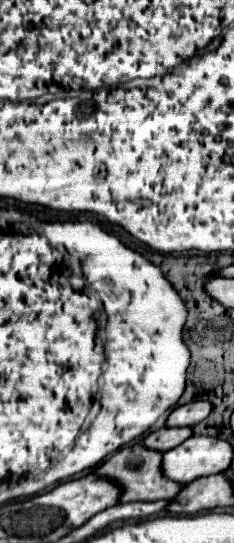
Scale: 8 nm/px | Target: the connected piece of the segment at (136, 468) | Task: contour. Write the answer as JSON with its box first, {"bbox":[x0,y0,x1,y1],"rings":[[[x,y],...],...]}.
{"bbox":[93,442,181,502],"rings":[[[131,442],[117,450],[109,460],[105,460],[101,466],[97,466],[93,472],[99,476],[107,476],[115,480],[125,492],[121,496],[121,502],[135,502],[135,500],[171,500],[181,492],[181,484],[169,480],[161,470],[161,452],[151,452],[151,448],[145,448],[143,442]]]}

